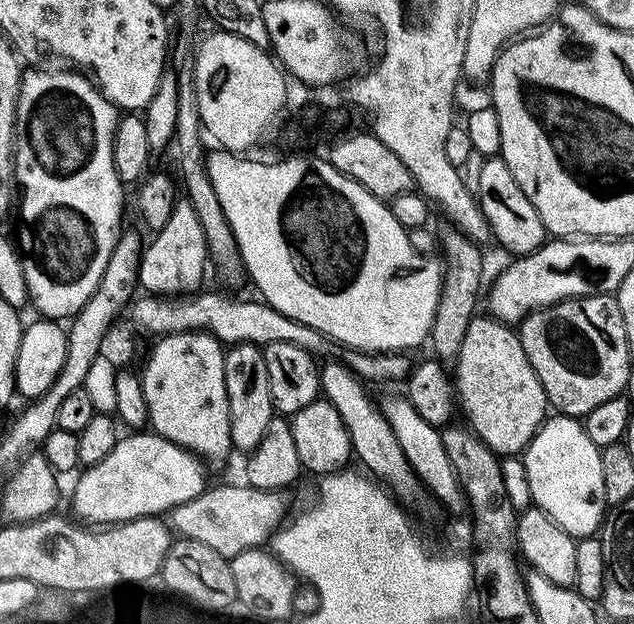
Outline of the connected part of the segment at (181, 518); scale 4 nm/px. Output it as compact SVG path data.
M239 484L210 487L200 496L175 507L169 514L172 529L180 537L199 540L209 548L214 548L215 552L227 559L233 559L250 548L266 545L286 517L285 496L280 491Z

